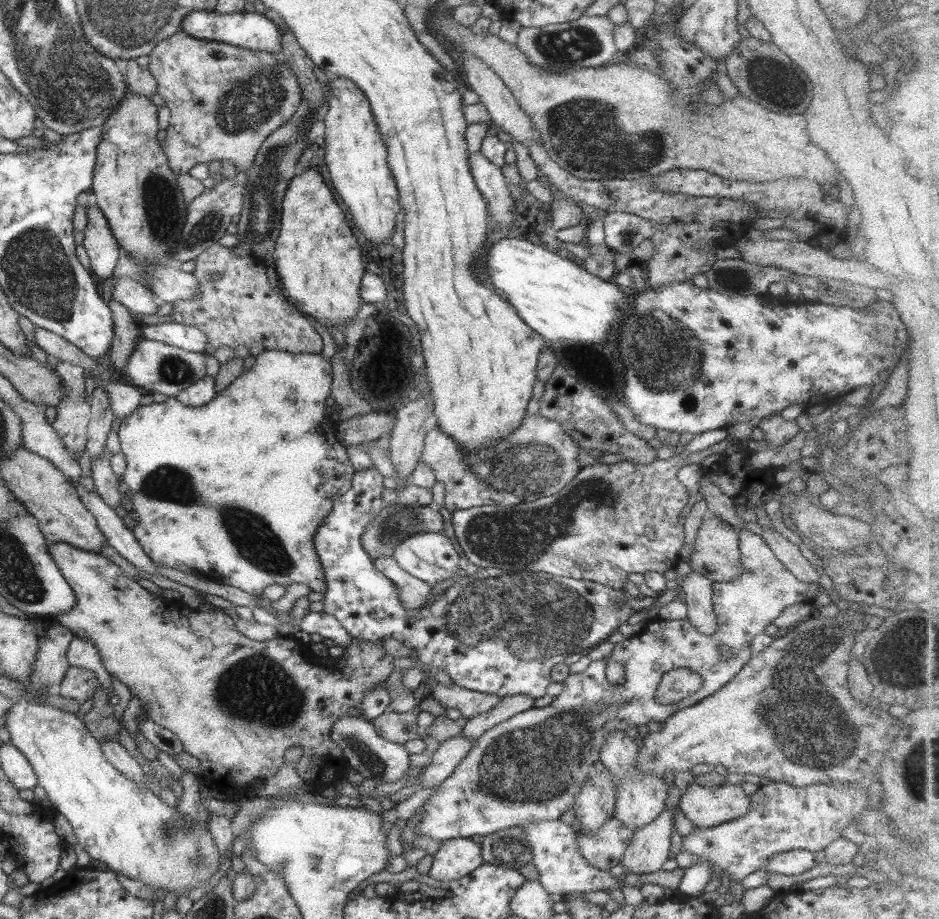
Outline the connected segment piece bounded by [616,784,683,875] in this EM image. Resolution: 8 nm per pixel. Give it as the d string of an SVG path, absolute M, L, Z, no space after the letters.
M672 784L667 790L664 810L655 822L635 831L628 848L618 864L618 873L650 874L662 869L671 858L671 836L675 831L674 808L679 808L681 794L678 786Z

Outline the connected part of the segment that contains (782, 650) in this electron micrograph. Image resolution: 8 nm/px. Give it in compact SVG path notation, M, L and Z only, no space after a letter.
M855 604L847 609L847 613L841 611L837 617L821 617L814 614L799 622L787 635L774 639L768 648L764 648L758 654L752 654L751 659L737 672L737 675L728 684L718 689L718 692L707 696L704 700L699 701L698 704L680 709L676 714L673 714L663 722L663 728L660 728L657 732L651 731L645 739L638 741L638 761L636 761L636 768L640 772L650 774L650 776L662 778L668 772L673 772L676 775L678 772L691 770L698 764L711 764L714 766L722 765L728 769L729 773L768 777L772 781L785 783L794 787L808 787L814 784L830 784L830 786L838 786L838 784L850 786L852 784L858 785L862 790L868 788L868 784L872 784L872 781L874 781L872 770L878 768L880 771L882 758L886 754L884 728L887 725L887 716L877 708L871 709L866 704L855 700L851 695L847 679L855 633L861 631L868 634L868 628L864 624L864 620L866 620L865 613L866 607L863 607L861 604Z

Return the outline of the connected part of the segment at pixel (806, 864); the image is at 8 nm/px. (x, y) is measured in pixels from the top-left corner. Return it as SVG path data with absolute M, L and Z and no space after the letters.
M808 849L795 850L775 854L768 858L765 864L767 872L782 874L784 876L800 875L810 870L817 863L814 861L814 854Z

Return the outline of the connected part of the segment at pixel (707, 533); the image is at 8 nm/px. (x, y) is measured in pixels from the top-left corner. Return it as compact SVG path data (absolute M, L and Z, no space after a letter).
M704 516L699 526L694 551L688 562L694 572L698 571L712 582L724 582L740 576L743 568L740 562L739 532L730 526L730 523L723 521L719 516Z

